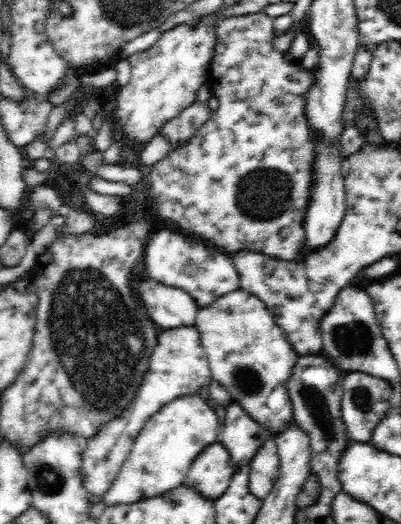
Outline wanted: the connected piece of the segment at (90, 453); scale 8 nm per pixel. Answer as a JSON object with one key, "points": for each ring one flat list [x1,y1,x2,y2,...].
{"points":[[193,324,163,330,157,336,157,344,148,358,147,370,130,404,121,414,101,423,99,432,84,441,81,478,83,488,89,492,92,501,101,499,117,479,131,452,135,436,151,416,179,396,199,395,199,390,207,388,212,381,209,359,205,354,199,329]]}

